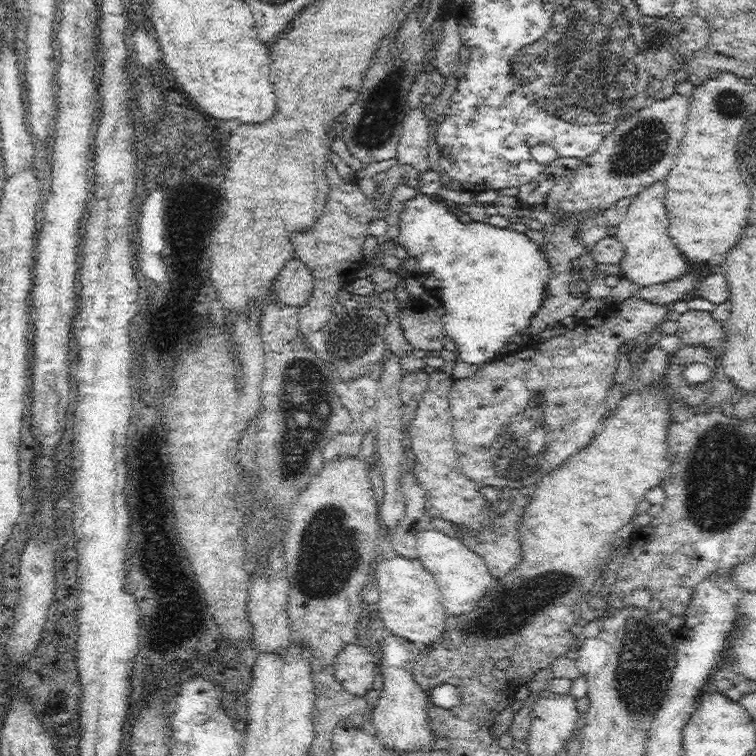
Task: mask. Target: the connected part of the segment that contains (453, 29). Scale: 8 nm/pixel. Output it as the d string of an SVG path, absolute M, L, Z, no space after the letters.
M449 15L443 22L443 38L436 46L433 57L433 65L446 78L457 76L462 77L464 68L460 67L460 54L458 50L463 46L461 34L459 33L460 23L454 15Z

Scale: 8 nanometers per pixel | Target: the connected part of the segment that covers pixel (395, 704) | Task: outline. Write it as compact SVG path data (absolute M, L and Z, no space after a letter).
M391 635L384 639L379 656L378 671L383 677L383 686L376 706L370 712L369 723L375 727L380 743L390 746L399 754L410 750L429 751L430 745L434 745L437 740L431 731L428 717L428 694L416 682L413 673L413 666L422 649L407 638Z

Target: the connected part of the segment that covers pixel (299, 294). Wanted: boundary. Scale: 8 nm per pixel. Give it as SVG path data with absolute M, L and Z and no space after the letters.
M292 258L283 273L275 278L275 298L284 306L302 307L314 292L313 274L302 260Z

